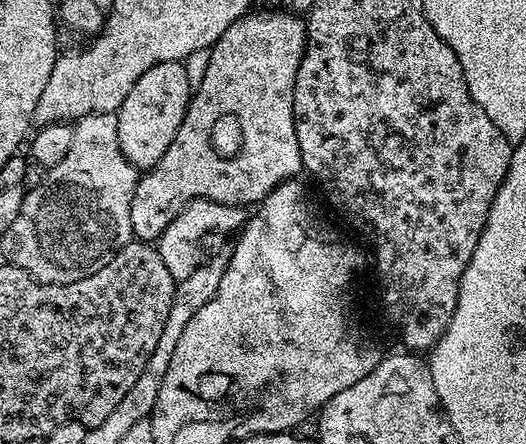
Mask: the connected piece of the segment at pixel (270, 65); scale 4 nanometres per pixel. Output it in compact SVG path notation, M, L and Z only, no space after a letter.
M252 10L243 16L239 16L226 30L226 34L219 36L215 44L212 45L208 52L208 61L204 71L195 85L191 100L188 101L188 109L182 118L182 126L178 126L178 134L174 138L174 142L170 142L170 150L166 150L166 154L162 156L160 161L152 168L147 169L136 181L131 206L132 235L135 239L145 242L159 240L160 235L170 226L172 219L192 200L213 200L219 204L239 204L241 206L259 205L260 201L265 200L279 184L293 179L297 175L296 171L298 173L301 171L298 134L294 130L294 82L298 74L298 66L304 57L306 24L299 15L287 10L275 11L255 12L255 10Z

